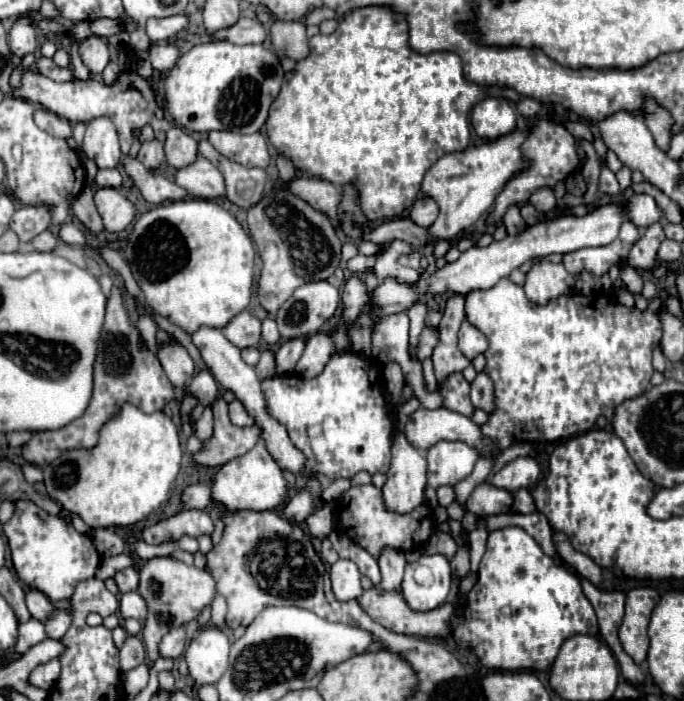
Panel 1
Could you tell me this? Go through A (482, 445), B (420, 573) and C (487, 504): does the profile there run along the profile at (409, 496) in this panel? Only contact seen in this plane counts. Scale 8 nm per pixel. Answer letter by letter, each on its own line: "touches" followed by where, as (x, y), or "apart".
A: touches (412, 445)
B: apart
C: apart

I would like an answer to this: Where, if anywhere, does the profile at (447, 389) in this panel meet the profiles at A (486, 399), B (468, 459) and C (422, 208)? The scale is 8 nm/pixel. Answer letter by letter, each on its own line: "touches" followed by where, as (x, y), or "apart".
A: touches (470, 397)
B: apart
C: apart

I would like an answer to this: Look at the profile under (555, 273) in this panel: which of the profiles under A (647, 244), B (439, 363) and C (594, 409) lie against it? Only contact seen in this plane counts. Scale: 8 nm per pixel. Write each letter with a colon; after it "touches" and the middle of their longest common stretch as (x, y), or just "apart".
A: apart
B: apart
C: touches (543, 304)

